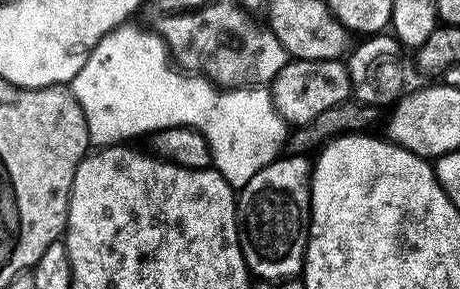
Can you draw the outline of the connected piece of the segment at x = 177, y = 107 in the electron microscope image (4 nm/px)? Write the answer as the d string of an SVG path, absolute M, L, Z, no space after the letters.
M121 26L115 28L113 32L108 32L94 46L94 50L88 55L88 61L82 66L82 70L78 70L78 74L70 82L70 91L72 97L80 103L82 114L86 118L86 126L88 127L88 139L96 146L111 146L113 144L124 144L131 136L140 136L143 132L147 134L155 134L161 132L164 128L194 128L200 132L205 138L212 151L212 162L215 171L222 173L226 178L226 182L234 190L239 190L246 186L246 182L250 182L250 178L254 178L254 174L258 174L258 170L262 170L266 166L270 166L285 151L286 141L290 136L290 128L285 120L280 116L280 111L274 106L272 101L272 93L264 86L243 86L230 88L225 90L222 87L212 83L203 74L193 74L191 71L183 71L174 63L165 40L162 36L157 35L155 31L143 32L140 28L128 28L129 26Z

